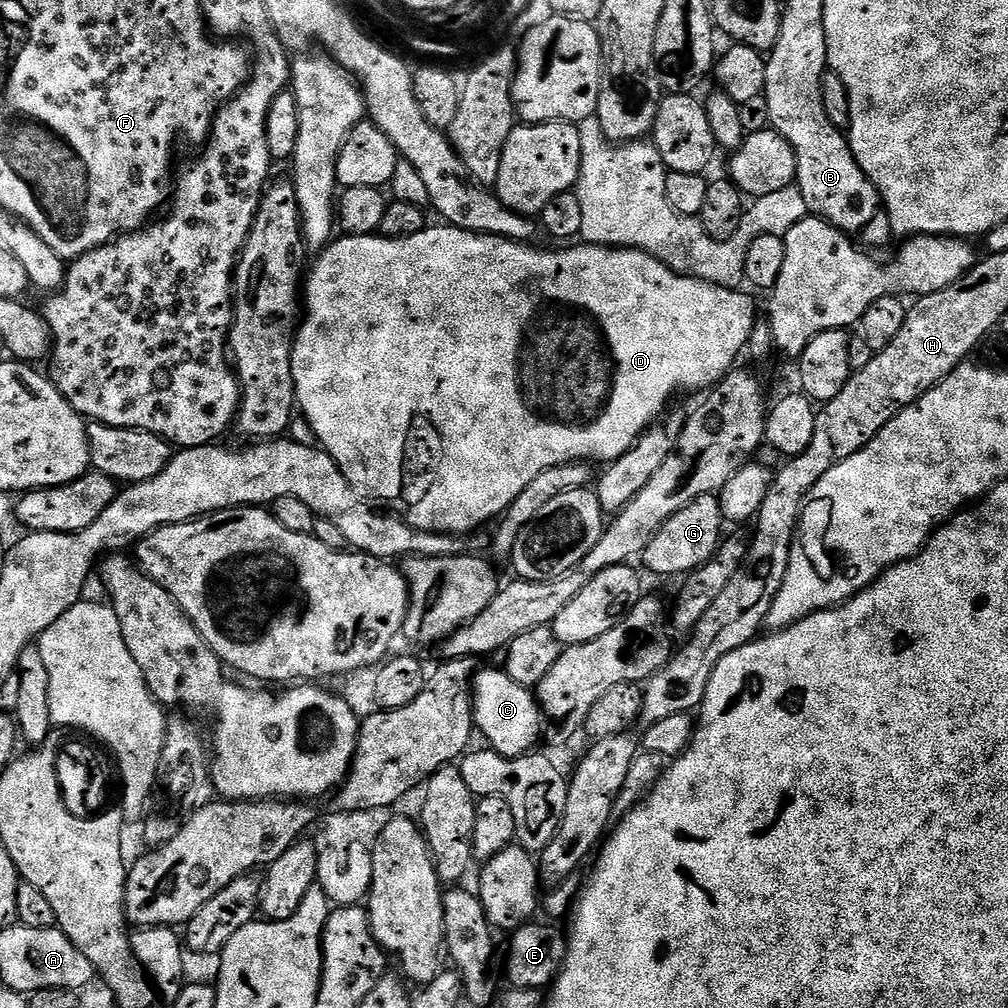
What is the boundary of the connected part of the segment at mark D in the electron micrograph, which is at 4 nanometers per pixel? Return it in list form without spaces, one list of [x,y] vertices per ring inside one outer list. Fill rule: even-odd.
[[[426,226],[418,234],[410,234],[410,238],[386,238],[379,234],[370,236],[349,236],[347,234],[333,239],[332,243],[315,257],[312,269],[307,269],[306,279],[302,284],[302,319],[296,334],[296,341],[292,343],[292,369],[294,370],[294,386],[296,387],[296,403],[299,411],[304,411],[312,432],[317,436],[319,447],[334,458],[334,462],[342,470],[346,482],[361,498],[369,502],[381,500],[384,504],[393,504],[395,511],[403,519],[408,521],[411,528],[417,528],[423,532],[447,532],[449,534],[465,534],[472,532],[475,528],[483,526],[487,520],[495,521],[503,516],[505,510],[542,474],[542,470],[550,470],[554,466],[563,464],[574,464],[577,462],[611,462],[616,460],[639,438],[646,429],[651,428],[665,415],[669,407],[668,399],[675,392],[696,392],[699,388],[707,389],[715,386],[733,371],[736,359],[747,349],[752,327],[756,324],[758,313],[756,304],[744,293],[744,290],[733,290],[723,288],[717,284],[711,284],[705,280],[696,280],[693,276],[681,276],[680,273],[668,268],[659,260],[645,252],[639,252],[636,248],[603,248],[600,244],[577,243],[575,246],[560,246],[557,252],[547,252],[544,248],[531,248],[533,245],[519,240],[508,240],[504,236],[483,236],[477,232],[467,232],[461,228],[451,226],[440,226],[444,228],[432,228]]]

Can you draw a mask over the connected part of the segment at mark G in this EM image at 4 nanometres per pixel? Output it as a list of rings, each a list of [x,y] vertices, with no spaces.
[[[719,495],[694,498],[694,502],[682,506],[682,510],[678,510],[678,514],[669,518],[658,530],[658,534],[650,538],[650,546],[646,546],[642,553],[642,561],[656,576],[687,577],[689,572],[712,561],[725,535],[724,527],[726,521]]]

